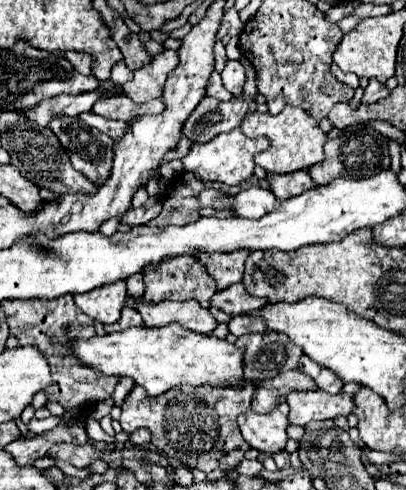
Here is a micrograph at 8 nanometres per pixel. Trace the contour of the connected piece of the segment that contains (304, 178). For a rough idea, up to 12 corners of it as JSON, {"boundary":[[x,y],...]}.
{"boundary":[[306,170],[268,174],[278,200],[294,198],[314,186]]}

